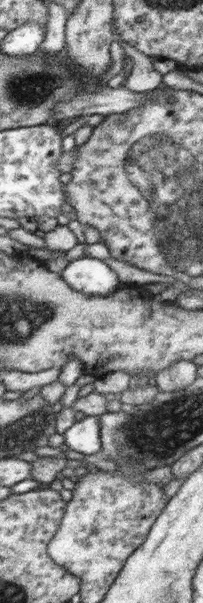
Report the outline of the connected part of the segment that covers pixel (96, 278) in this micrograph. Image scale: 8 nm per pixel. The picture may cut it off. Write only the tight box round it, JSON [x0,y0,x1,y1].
[61,256,119,297]

